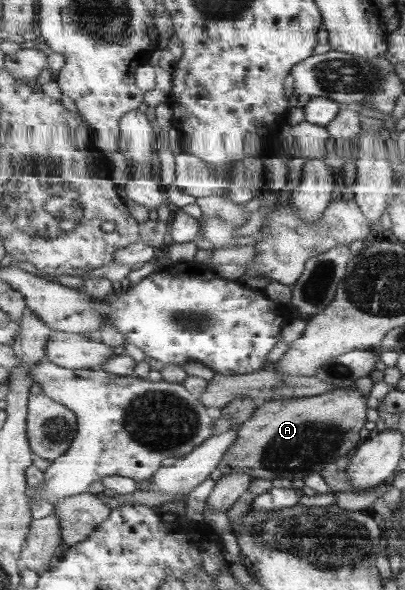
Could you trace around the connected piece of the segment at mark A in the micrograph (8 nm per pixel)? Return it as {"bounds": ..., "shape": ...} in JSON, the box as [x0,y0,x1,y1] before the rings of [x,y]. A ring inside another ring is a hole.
{"bounds":[217,388,367,481],"shape":[[[338,388],[334,391],[327,391],[327,394],[321,396],[282,397],[275,401],[268,401],[257,407],[249,421],[239,425],[237,439],[226,449],[218,465],[217,476],[243,472],[248,473],[254,479],[269,479],[269,481],[274,479],[304,480],[310,476],[309,465],[315,467],[319,465],[320,460],[328,464],[356,451],[363,442],[359,431],[367,424],[367,403],[365,403],[363,393],[356,388]]]}

